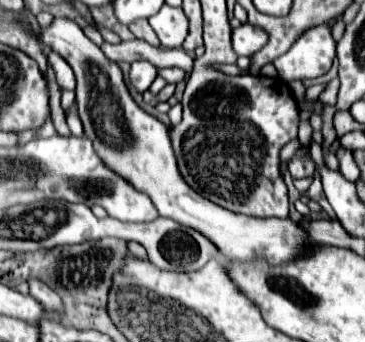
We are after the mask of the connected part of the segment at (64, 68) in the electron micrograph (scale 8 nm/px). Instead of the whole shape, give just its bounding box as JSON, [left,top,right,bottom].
[49,52,75,90]

